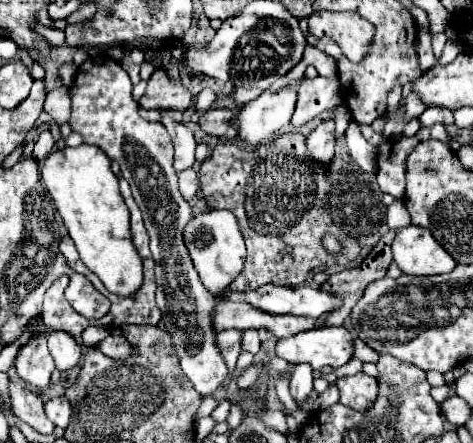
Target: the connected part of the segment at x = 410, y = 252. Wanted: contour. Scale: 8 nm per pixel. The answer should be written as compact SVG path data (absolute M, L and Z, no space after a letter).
M414 224L396 230L392 256L402 274L412 276L444 274L456 266L454 258L434 240L434 236L430 236L426 228Z

